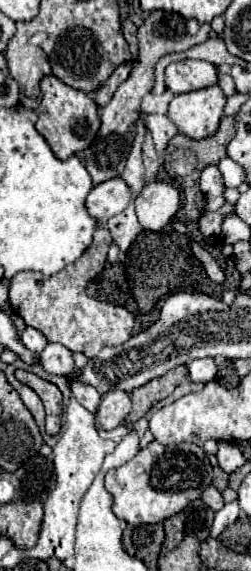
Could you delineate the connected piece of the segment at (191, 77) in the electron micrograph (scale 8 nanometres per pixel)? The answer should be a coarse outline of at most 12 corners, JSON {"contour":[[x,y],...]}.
{"contour":[[181,60],[165,70],[173,94],[215,86],[217,66]]}

